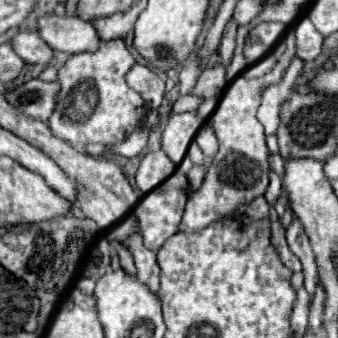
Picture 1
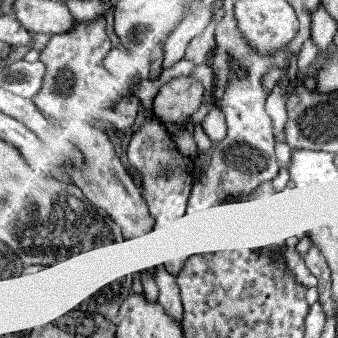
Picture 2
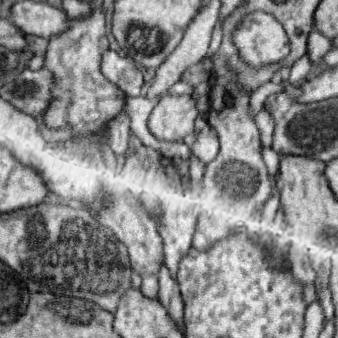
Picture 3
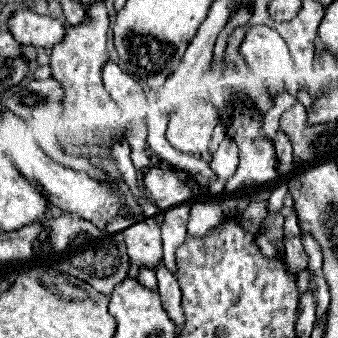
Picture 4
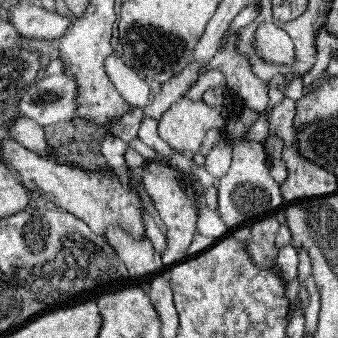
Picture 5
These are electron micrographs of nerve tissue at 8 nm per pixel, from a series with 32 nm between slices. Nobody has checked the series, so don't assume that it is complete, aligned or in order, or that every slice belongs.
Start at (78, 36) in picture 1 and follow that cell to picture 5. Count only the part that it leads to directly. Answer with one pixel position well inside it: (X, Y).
(31, 21)

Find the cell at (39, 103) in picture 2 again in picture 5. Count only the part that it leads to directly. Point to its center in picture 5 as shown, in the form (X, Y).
(83, 50)

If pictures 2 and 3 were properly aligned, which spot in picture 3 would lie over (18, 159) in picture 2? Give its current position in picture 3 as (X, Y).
(36, 177)

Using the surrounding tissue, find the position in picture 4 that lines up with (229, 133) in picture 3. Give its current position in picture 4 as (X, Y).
(248, 148)

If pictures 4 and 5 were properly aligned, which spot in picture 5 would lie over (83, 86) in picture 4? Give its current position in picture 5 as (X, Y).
(90, 82)

